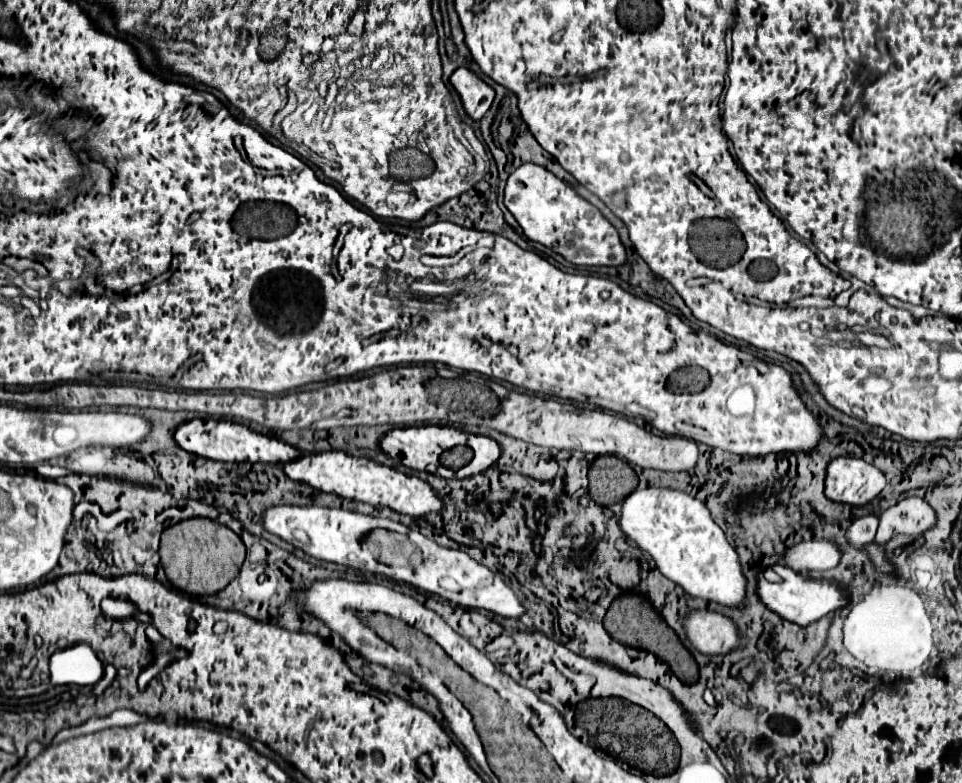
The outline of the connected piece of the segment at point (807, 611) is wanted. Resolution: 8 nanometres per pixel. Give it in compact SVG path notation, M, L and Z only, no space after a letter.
M776 564L772 570L774 570L774 576L776 576L774 580L766 580L762 572L756 576L758 578L758 596L760 596L762 604L766 604L766 608L770 608L772 612L780 614L782 618L786 618L790 622L806 626L810 622L820 620L826 614L832 614L834 610L842 608L848 602L844 592L836 584L830 584L826 580L806 578L806 576L786 568L782 564Z

